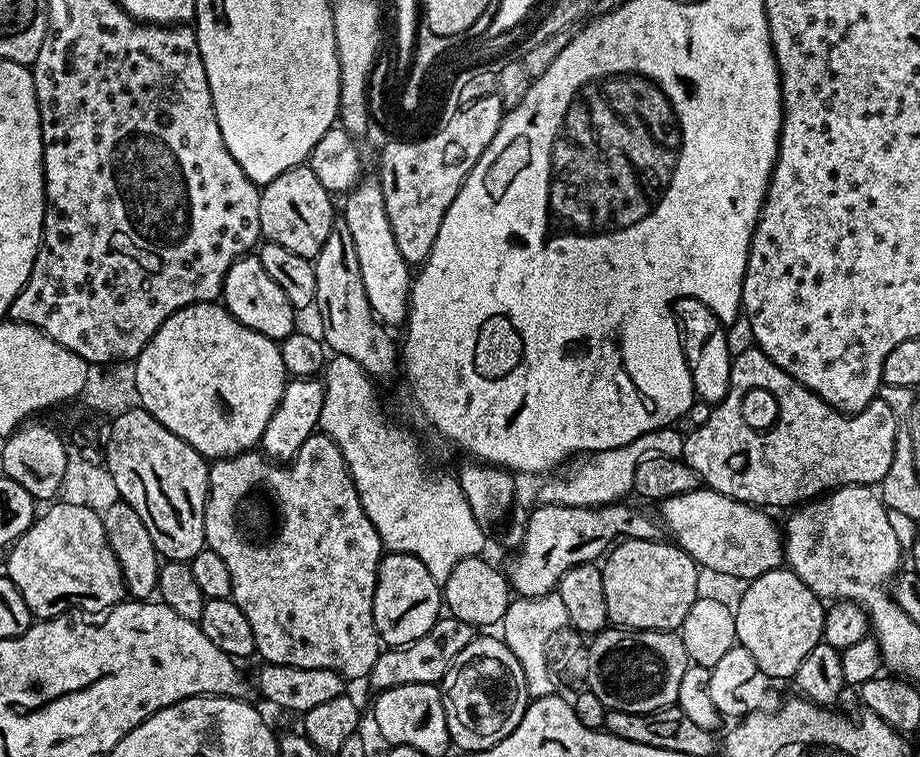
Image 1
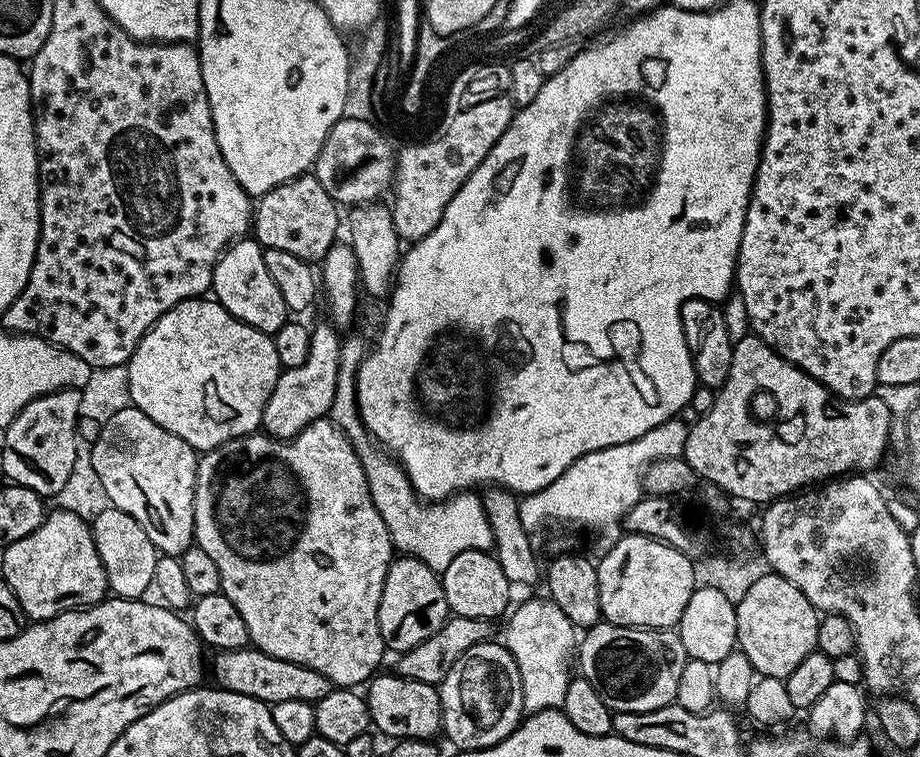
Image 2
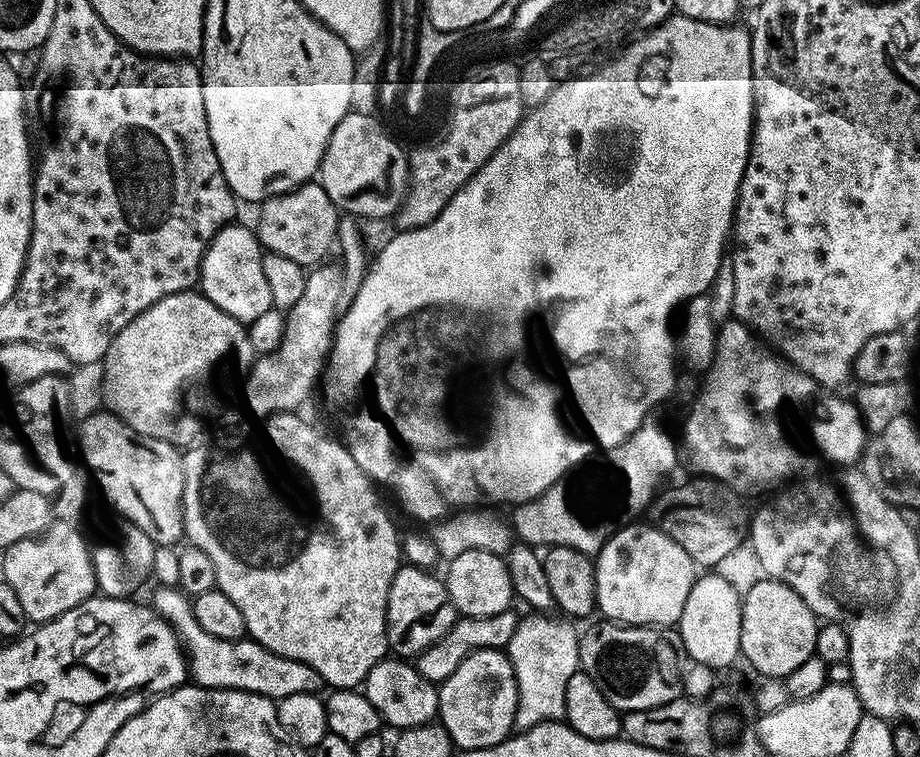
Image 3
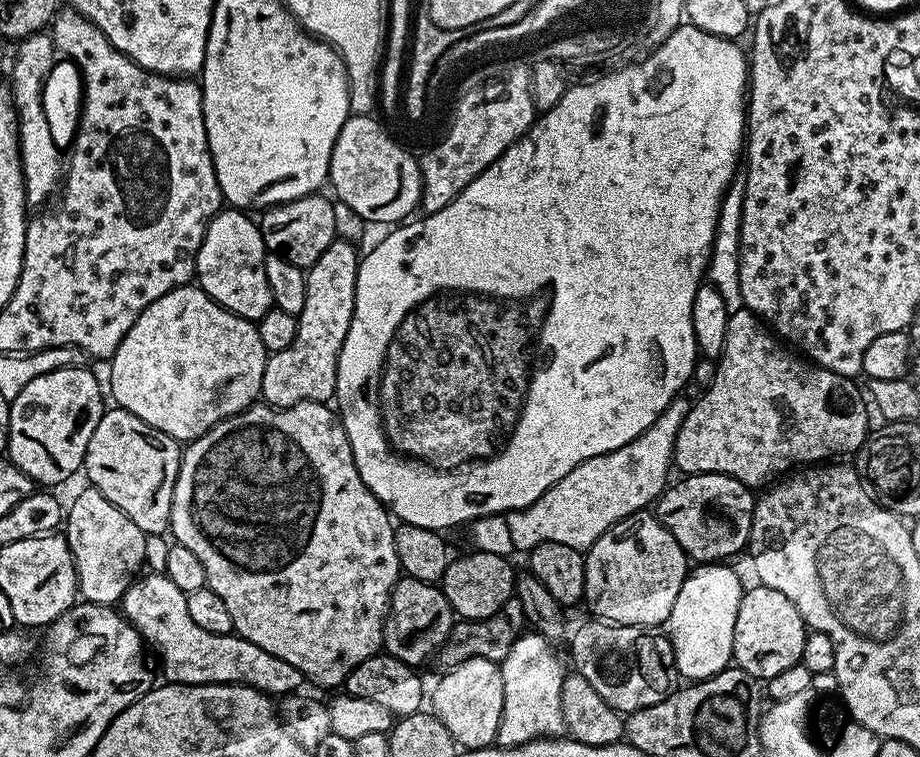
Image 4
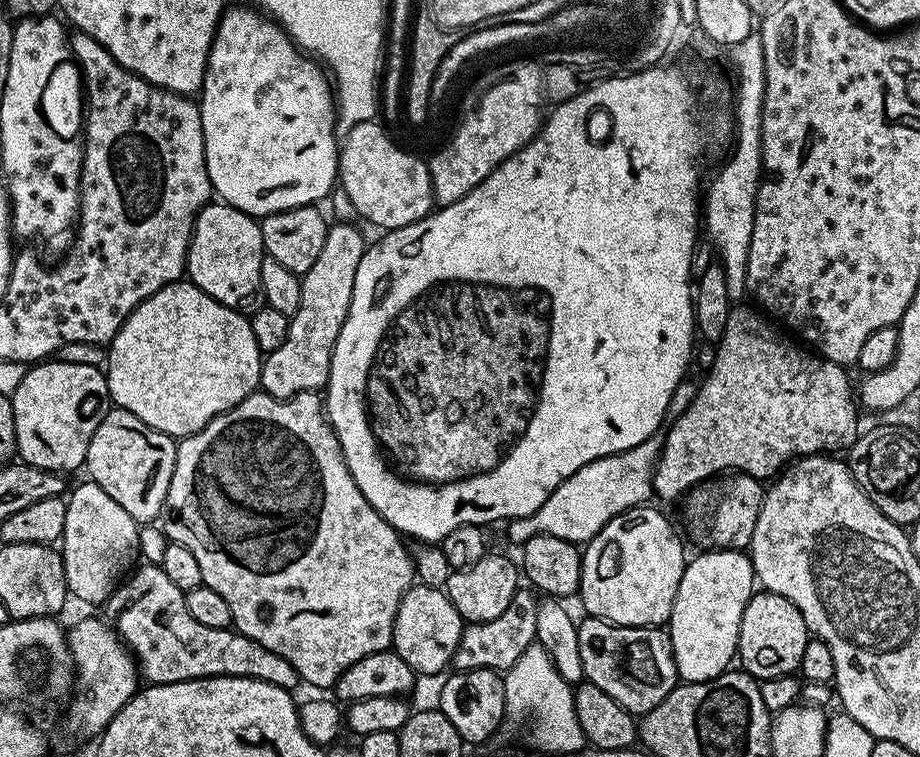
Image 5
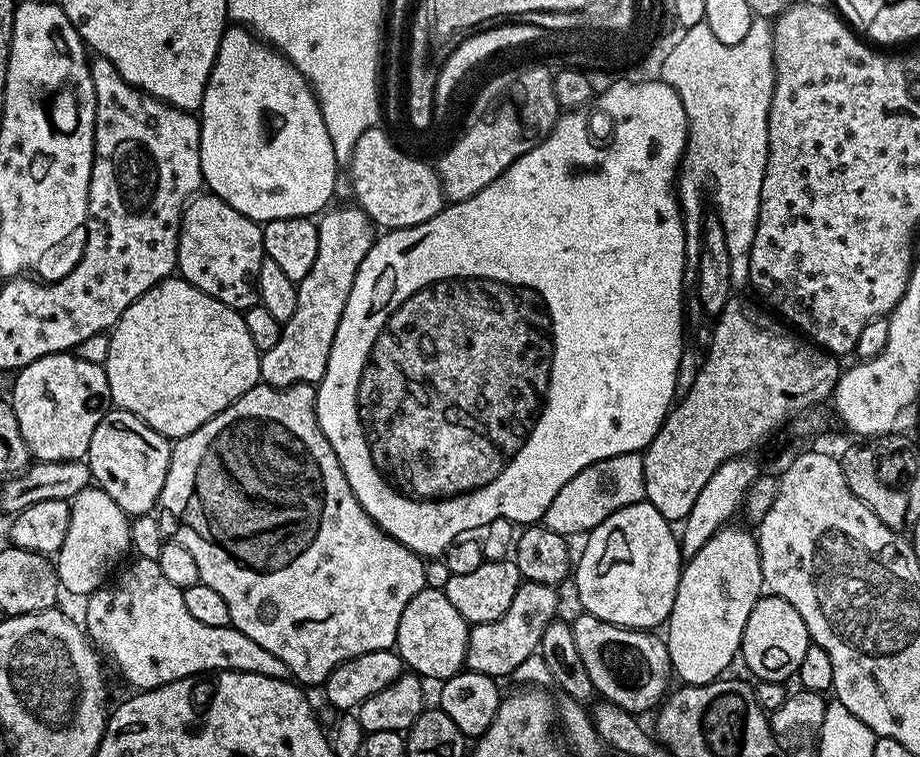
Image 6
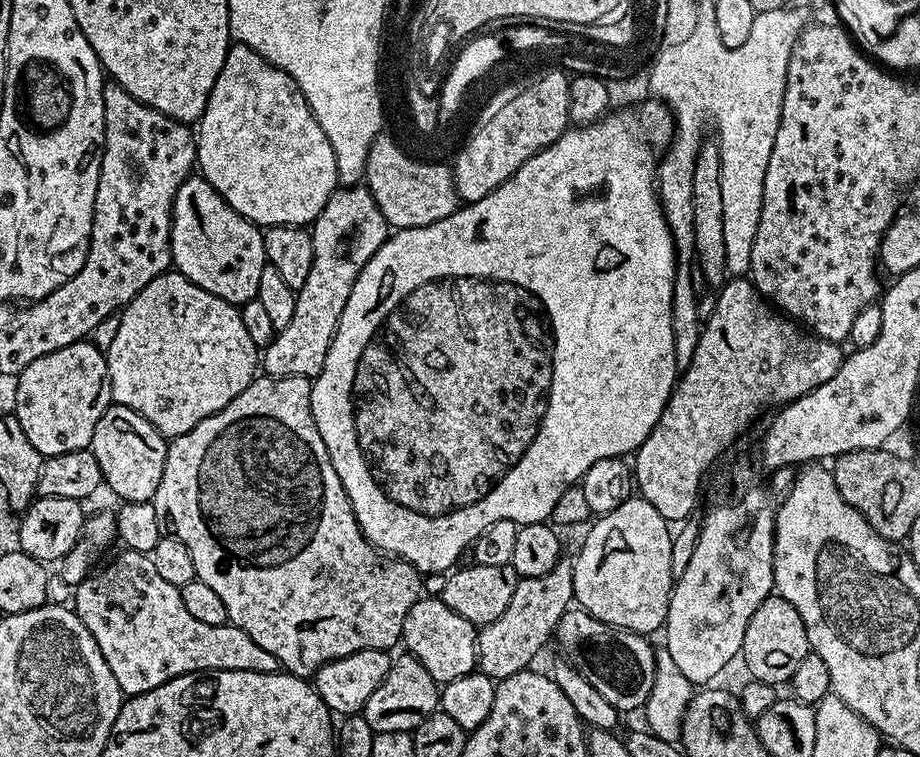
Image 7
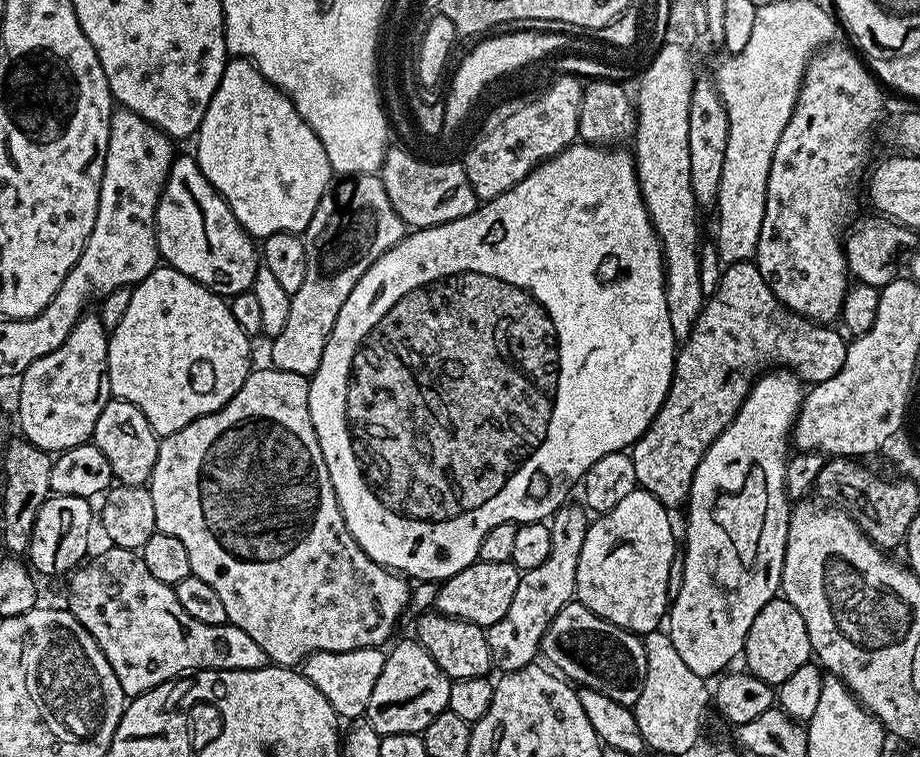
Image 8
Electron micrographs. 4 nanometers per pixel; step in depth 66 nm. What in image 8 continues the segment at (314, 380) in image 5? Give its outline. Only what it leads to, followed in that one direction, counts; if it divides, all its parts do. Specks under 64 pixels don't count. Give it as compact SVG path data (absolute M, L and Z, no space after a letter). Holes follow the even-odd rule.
M365 174L340 178L329 186L314 210L314 218L310 218L302 235L306 246L306 278L298 294L292 296L290 315L286 318L282 334L278 334L271 341L270 364L278 370L290 370L290 374L302 374L311 378L318 370L318 362L322 362L322 350L326 350L326 342L334 330L334 322L346 298L350 298L350 290L358 286L358 278L362 278L362 274L366 274L366 270L370 270L370 266L374 266L374 262L378 262L378 258L382 258L386 250L404 239L406 225L404 219L394 210L394 206L390 206L386 186L382 186L379 175Z

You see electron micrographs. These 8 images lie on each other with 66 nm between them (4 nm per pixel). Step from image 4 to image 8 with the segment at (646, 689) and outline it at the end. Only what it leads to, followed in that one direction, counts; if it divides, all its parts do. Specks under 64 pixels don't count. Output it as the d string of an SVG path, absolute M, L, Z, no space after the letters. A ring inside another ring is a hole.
M579 602L558 610L540 643L540 656L548 659L547 663L573 685L598 690L598 694L606 694L606 698L614 698L619 704L636 704L646 683L643 639L635 632L627 632L604 620Z

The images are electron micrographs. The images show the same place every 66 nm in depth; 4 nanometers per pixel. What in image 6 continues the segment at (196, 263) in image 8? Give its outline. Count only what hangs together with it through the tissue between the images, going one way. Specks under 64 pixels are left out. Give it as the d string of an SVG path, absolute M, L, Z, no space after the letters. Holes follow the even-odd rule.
M197 194L188 201L180 219L176 255L183 279L226 306L247 310L260 303L258 270L265 258L264 230L257 221L238 214L234 206L211 194Z

